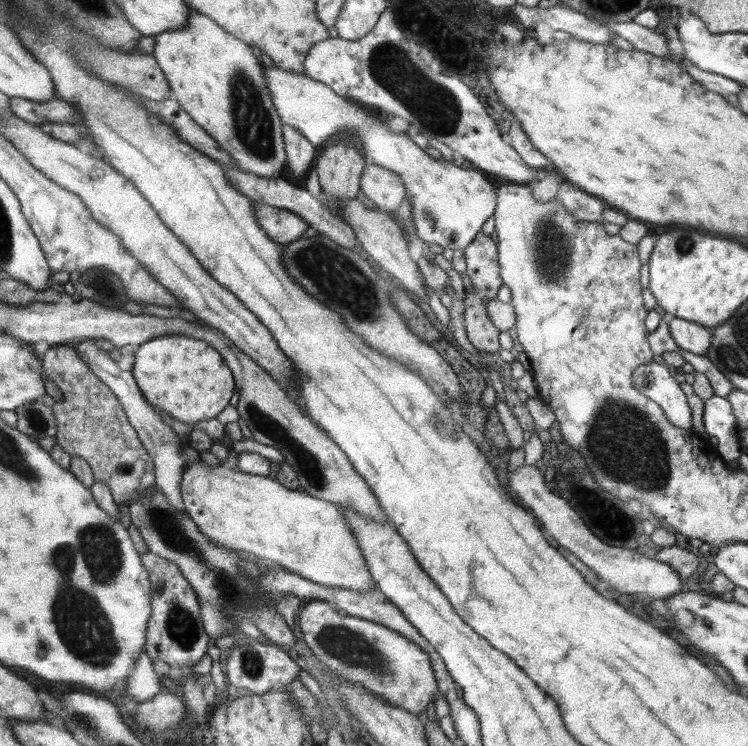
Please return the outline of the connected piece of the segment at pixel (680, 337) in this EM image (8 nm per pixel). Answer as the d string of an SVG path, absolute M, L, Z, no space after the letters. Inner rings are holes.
M678 317L670 319L669 332L680 348L697 355L706 354L713 336L711 329Z

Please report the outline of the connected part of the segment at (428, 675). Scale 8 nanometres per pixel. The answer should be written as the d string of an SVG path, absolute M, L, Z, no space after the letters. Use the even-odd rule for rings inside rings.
M314 599L304 603L299 615L304 642L318 660L326 664L329 672L352 685L362 685L364 689L384 697L388 703L414 715L425 714L428 703L438 696L438 686L430 658L422 648L382 624L350 615L342 616L330 607L329 602Z

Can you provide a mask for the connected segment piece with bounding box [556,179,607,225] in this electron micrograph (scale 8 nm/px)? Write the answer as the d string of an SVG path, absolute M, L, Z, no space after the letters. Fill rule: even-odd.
M564 179L560 181L556 200L562 204L566 212L574 214L574 218L582 222L594 222L600 225L604 223L602 210L607 207L607 204L601 198L580 190L569 181Z

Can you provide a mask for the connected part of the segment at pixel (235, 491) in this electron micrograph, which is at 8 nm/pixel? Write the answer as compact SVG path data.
M203 460L190 462L190 466L186 466L180 484L182 501L188 516L198 530L216 546L228 547L238 554L274 563L322 586L346 588L354 590L356 594L366 594L377 588L376 581L368 571L358 539L354 537L354 531L350 529L338 505L314 498L298 489L288 489L268 476L250 474L238 469L230 470L223 463L210 466Z

